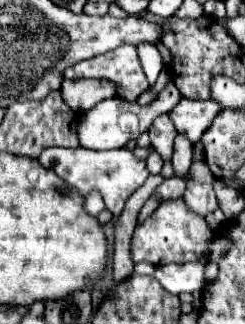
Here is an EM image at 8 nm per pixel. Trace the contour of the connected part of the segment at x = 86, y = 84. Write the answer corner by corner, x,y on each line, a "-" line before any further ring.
65,79
65,83
61,85
61,95
73,111
85,113
99,101
117,95
117,87
107,79
81,79
81,81

